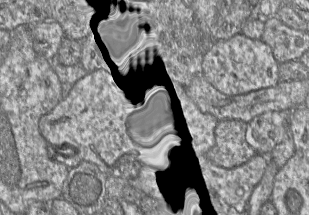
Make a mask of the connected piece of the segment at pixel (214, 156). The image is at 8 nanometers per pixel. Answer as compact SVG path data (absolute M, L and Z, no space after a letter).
M217 120L212 133L212 140L202 150L200 156L205 156L211 162L223 168L232 168L248 161L256 151L247 143L245 138L246 123L241 120Z

